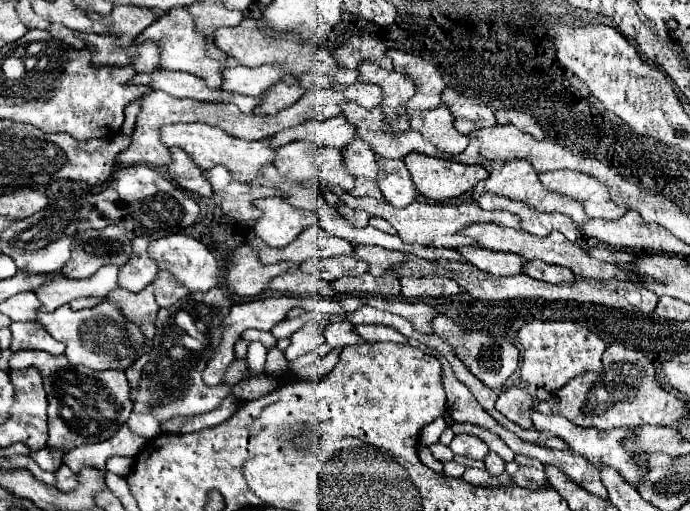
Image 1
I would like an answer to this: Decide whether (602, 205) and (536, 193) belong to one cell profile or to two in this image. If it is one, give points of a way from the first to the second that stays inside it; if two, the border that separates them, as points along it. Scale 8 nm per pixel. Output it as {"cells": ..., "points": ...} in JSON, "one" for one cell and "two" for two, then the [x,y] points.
{"cells":"two","points":[[539,173],[538,178],[546,190],[560,193],[562,196],[569,196],[572,200],[582,203],[588,219]]}

